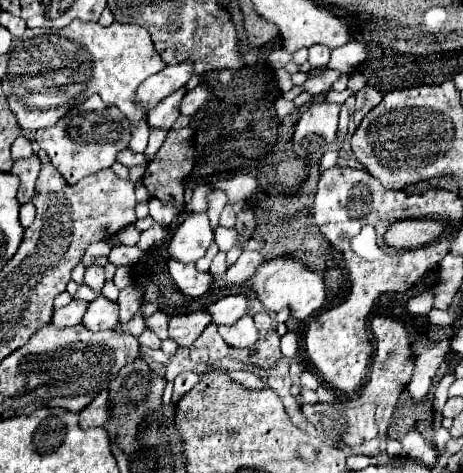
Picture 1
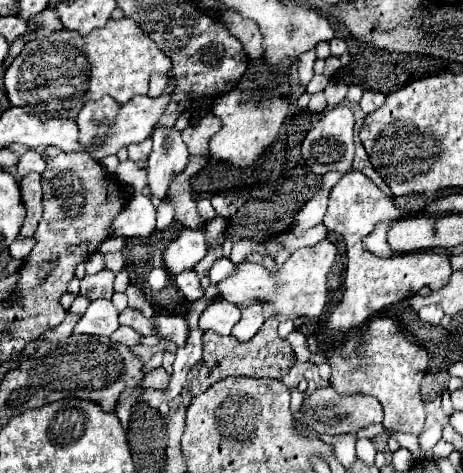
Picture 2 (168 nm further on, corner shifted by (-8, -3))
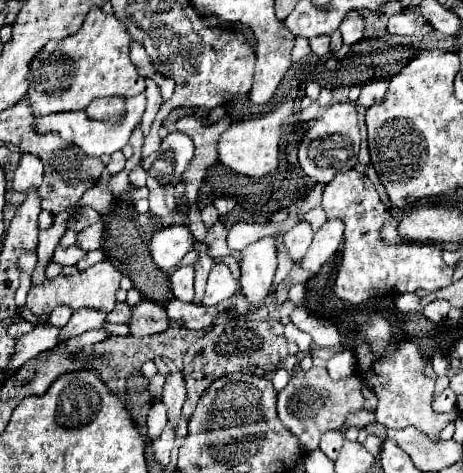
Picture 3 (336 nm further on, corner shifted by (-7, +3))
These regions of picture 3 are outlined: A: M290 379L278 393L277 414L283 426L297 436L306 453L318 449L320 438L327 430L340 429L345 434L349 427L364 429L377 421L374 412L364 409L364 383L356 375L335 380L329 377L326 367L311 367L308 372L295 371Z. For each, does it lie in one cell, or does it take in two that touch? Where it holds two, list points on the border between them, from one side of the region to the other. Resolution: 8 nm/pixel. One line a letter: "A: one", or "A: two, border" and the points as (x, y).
A: two, border (363, 409), (353, 411), (340, 428)

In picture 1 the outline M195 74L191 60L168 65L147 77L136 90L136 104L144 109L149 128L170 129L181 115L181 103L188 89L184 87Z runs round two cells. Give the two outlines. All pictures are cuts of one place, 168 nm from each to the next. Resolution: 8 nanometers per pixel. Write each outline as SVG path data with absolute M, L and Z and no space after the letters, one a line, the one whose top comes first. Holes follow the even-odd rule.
M191 60L175 65L168 65L162 71L147 77L136 90L136 104L149 112L170 93L177 91L188 83L195 74L195 66Z
M181 87L157 102L152 110L145 113L149 128L161 127L169 130L181 115L181 103L187 91L186 87Z

